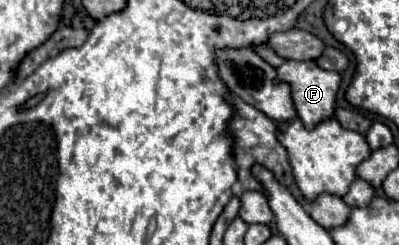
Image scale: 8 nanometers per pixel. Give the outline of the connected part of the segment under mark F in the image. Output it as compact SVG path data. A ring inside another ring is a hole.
M285 61L277 67L275 83L287 83L291 87L291 99L293 107L297 111L297 117L303 121L307 129L313 129L317 121L323 121L325 117L333 117L335 111L335 95L341 85L341 77L337 71L325 71L315 61Z

